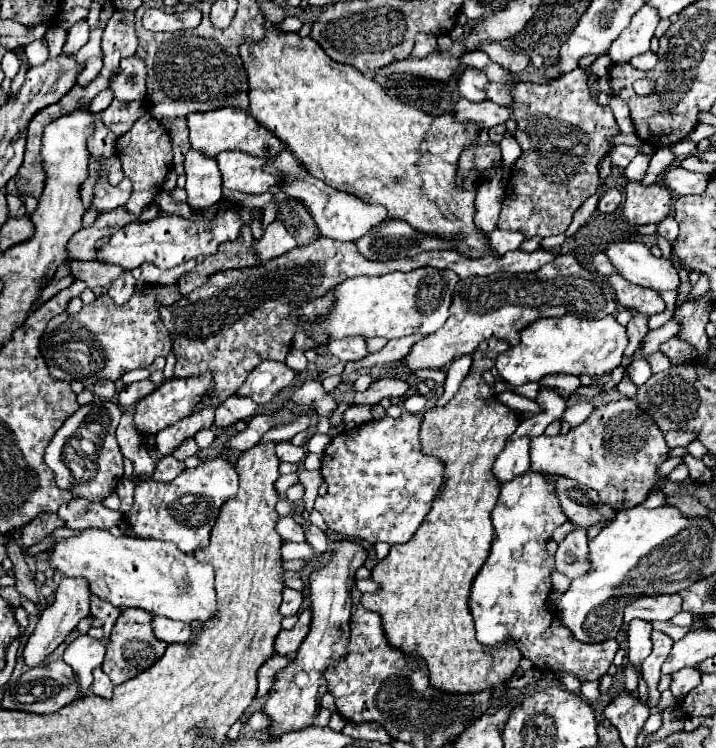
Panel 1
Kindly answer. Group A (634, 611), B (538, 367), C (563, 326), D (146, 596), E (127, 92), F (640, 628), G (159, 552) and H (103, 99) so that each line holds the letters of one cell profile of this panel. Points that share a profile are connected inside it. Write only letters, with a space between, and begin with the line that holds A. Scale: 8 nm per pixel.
A
B C
D G
E
F
H

